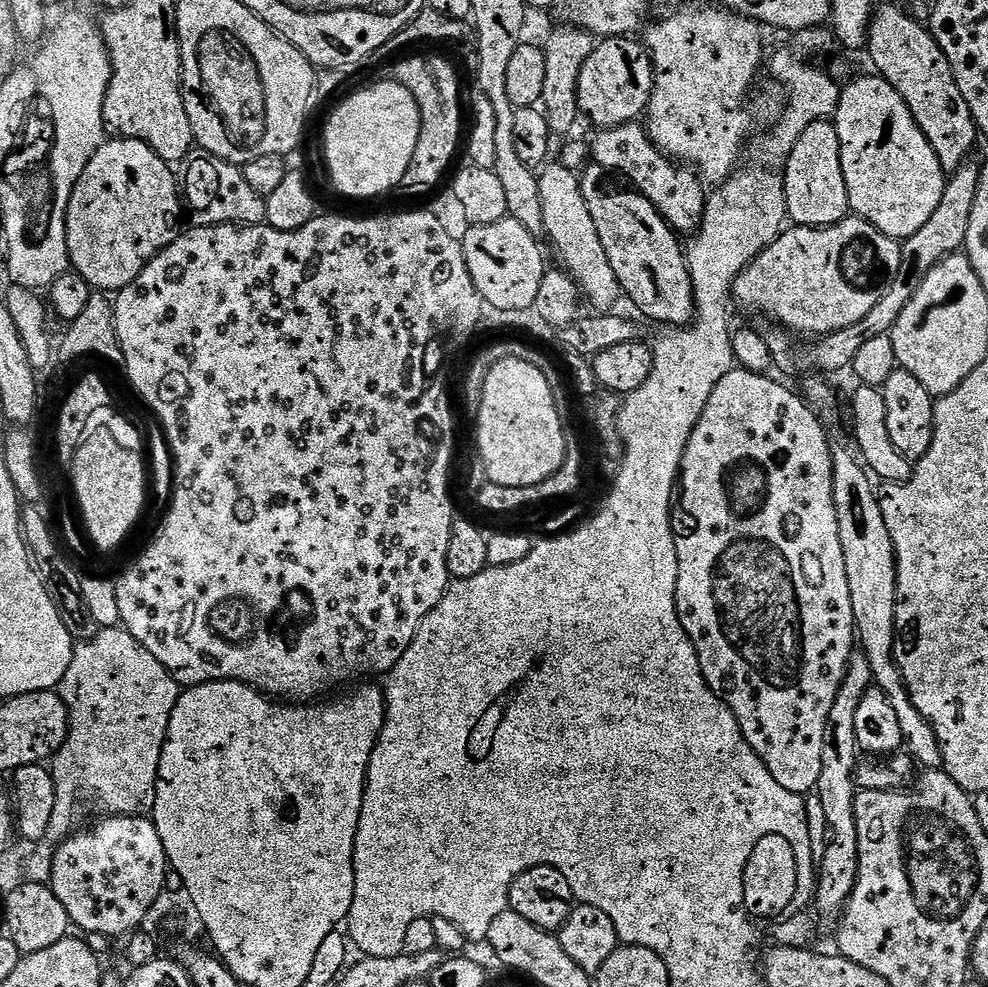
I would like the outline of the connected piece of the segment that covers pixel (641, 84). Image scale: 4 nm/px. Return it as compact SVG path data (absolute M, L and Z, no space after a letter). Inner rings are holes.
M618 36L601 39L596 49L586 58L578 78L580 111L597 129L617 128L639 121L645 115L652 97L652 58L647 47L636 38ZM616 84L620 88L616 88Z

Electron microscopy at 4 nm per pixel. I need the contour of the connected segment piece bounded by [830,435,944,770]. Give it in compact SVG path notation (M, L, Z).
M831 437L832 446L832 481L834 482L834 510L838 514L838 538L842 538L842 558L846 561L846 582L850 582L850 606L854 606L854 622L859 647L866 654L870 668L874 670L875 687L880 688L890 698L894 712L898 714L898 724L902 726L902 738L906 751L921 769L936 770L943 765L942 750L930 722L918 714L914 702L904 685L904 679L896 665L896 551L886 530L886 518L882 518L882 506L877 485L866 471L849 437Z

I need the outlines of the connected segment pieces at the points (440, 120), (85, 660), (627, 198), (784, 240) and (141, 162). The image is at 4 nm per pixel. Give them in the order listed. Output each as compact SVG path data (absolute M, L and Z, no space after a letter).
M408 56L393 66L390 72L391 79L398 84L405 84L414 94L414 102L418 102L420 111L420 133L418 146L414 146L414 158L410 158L410 166L406 166L403 187L407 188L432 188L444 175L449 175L448 167L456 156L456 151L462 148L462 132L460 136L460 80L452 69L448 60L440 56Z
M123 627L97 631L90 640L77 643L72 649L70 666L58 686L68 711L68 737L50 761L56 787L54 818L50 818L48 839L35 845L36 853L26 860L26 876L31 883L48 884L52 879L52 853L57 844L73 831L76 807L83 796L93 796L109 817L148 816L154 810L156 783L160 777L160 759L170 726L170 714L182 691L172 673Z
M592 162L581 173L580 185L586 206L593 215L598 238L605 247L610 266L621 291L648 318L674 328L689 325L696 314L695 288L691 267L679 235L668 225L647 196L634 190L610 192L603 184L606 170Z
M852 214L848 219L831 224L828 228L802 228L799 226L789 227L789 232L784 232L769 248L764 248L755 257L751 257L750 262L736 277L736 285L732 287L732 295L735 303L740 303L742 307L749 308L750 313L764 313L770 319L775 320L785 328L791 328L797 334L807 334L809 337L827 336L834 330L842 330L842 326L854 326L854 322L858 322L858 318L866 318L866 314L870 314L870 310L874 310L874 306L878 306L878 298L882 298L882 294L888 292L890 278L895 276L898 266L902 262L902 254L900 253L901 241L890 238L886 234L882 234L882 230L875 228L869 220L862 220L859 216Z
M108 138L90 158L82 178L70 194L66 210L66 242L71 267L83 280L104 294L119 293L149 264L167 244L178 235L182 220L182 192L178 187L178 176L172 172L168 161L163 160L150 146L141 140Z

